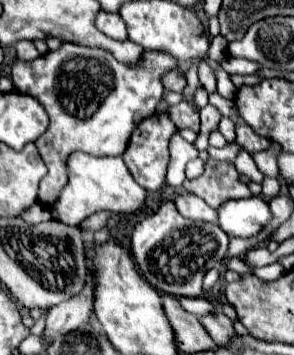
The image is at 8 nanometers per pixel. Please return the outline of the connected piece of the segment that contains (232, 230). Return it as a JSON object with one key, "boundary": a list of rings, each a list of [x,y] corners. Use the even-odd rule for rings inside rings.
{"boundary":[[[264,197],[228,201],[226,205],[222,205],[222,209],[218,209],[218,225],[230,237],[256,237],[270,221],[272,211]]]}

